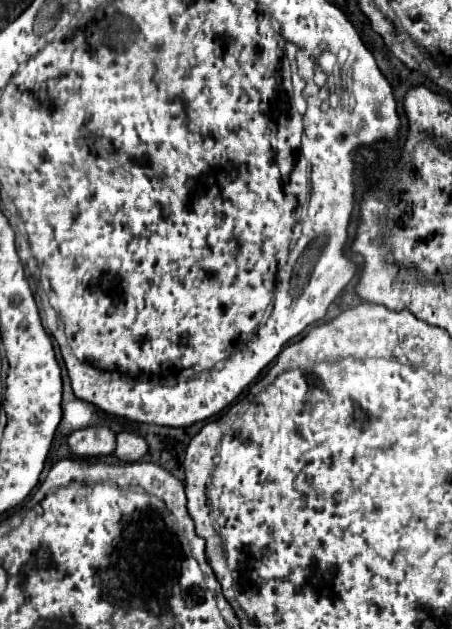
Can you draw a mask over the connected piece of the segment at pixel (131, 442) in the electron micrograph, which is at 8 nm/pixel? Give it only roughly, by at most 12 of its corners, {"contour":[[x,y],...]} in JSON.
{"contour":[[119,433],[113,455],[139,461],[147,443],[137,433]]}

